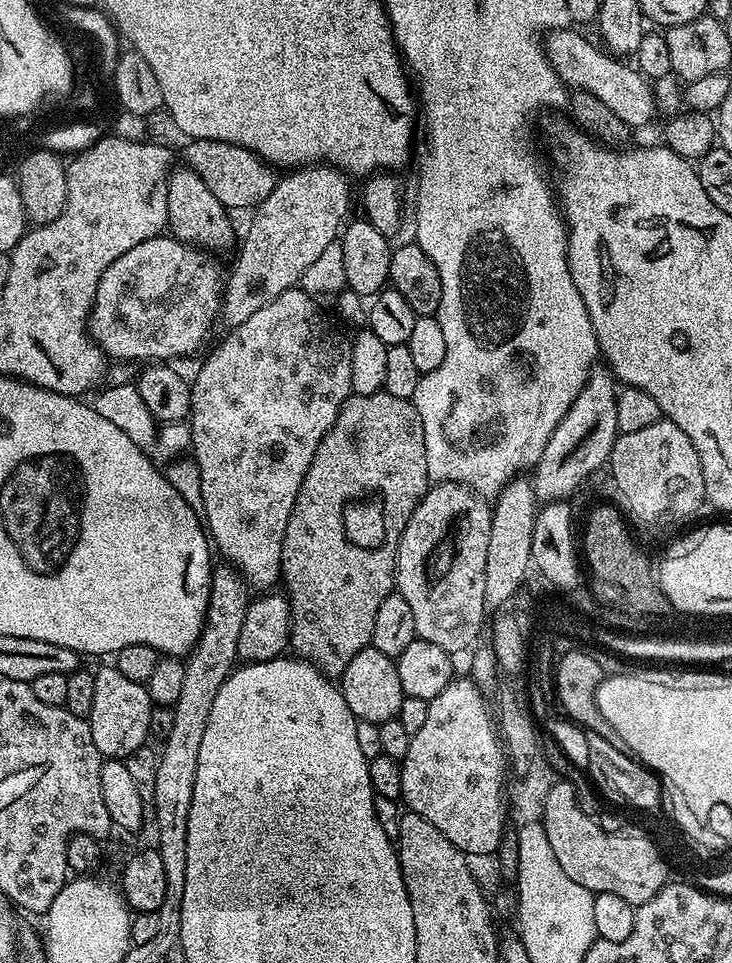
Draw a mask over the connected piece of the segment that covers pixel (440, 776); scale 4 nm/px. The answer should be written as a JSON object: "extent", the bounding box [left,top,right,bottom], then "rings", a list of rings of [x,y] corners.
{"extent":[402,678,506,858],"rings":[[[453,678],[434,698],[425,724],[412,736],[410,750],[402,761],[402,804],[405,809],[430,822],[434,830],[446,834],[458,851],[469,858],[496,854],[503,842],[504,814],[506,818],[506,786],[504,790],[504,768],[506,772],[506,753],[502,741],[494,727],[490,708],[484,705],[485,693],[476,687],[471,678]]]}

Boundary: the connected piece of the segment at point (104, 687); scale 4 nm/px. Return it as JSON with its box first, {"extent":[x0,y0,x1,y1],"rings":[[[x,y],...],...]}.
{"extent":[86,666,154,760],"rings":[[[115,666],[95,669],[94,706],[86,717],[90,734],[94,734],[94,746],[98,746],[101,757],[109,760],[124,760],[146,744],[148,727],[152,724],[154,705],[145,685],[130,682],[118,674]]]}

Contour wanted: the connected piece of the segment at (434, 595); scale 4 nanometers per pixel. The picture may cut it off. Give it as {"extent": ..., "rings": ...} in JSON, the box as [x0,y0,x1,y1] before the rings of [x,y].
{"extent":[396,482,491,654],"rings":[[[438,482],[411,514],[397,548],[396,590],[413,611],[417,637],[449,654],[466,649],[486,622],[486,551],[491,521],[491,507],[471,489]]]}

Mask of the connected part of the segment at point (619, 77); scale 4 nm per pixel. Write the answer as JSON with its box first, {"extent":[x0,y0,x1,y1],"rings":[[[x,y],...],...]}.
{"extent":[543,26,656,129],"rings":[[[572,26],[558,28],[555,32],[547,33],[543,41],[548,61],[554,66],[558,78],[569,89],[594,94],[594,98],[618,114],[618,118],[622,118],[629,129],[646,127],[656,112],[656,100],[652,97],[653,85],[631,63],[609,54],[599,43],[591,44],[580,32],[583,31]]]}

